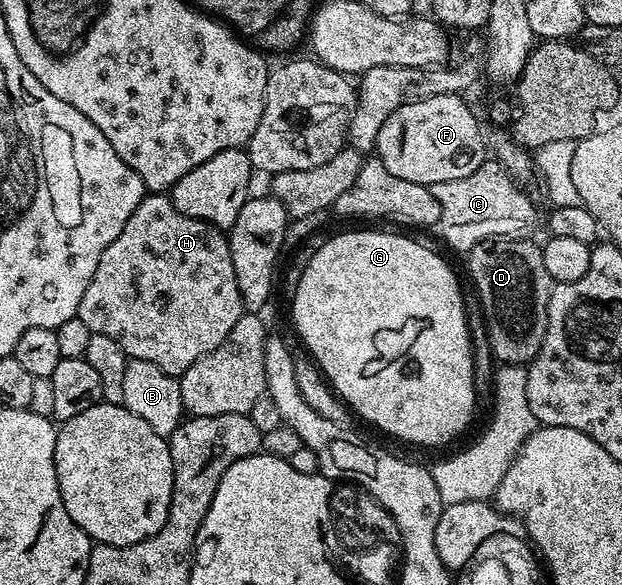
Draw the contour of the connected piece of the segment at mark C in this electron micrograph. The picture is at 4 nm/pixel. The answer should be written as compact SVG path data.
M494 159L483 162L473 175L465 179L453 179L449 183L433 183L429 186L433 199L439 204L437 232L451 245L470 247L476 241L490 237L517 237L535 221L535 205L527 193L514 181L506 164L499 165Z

